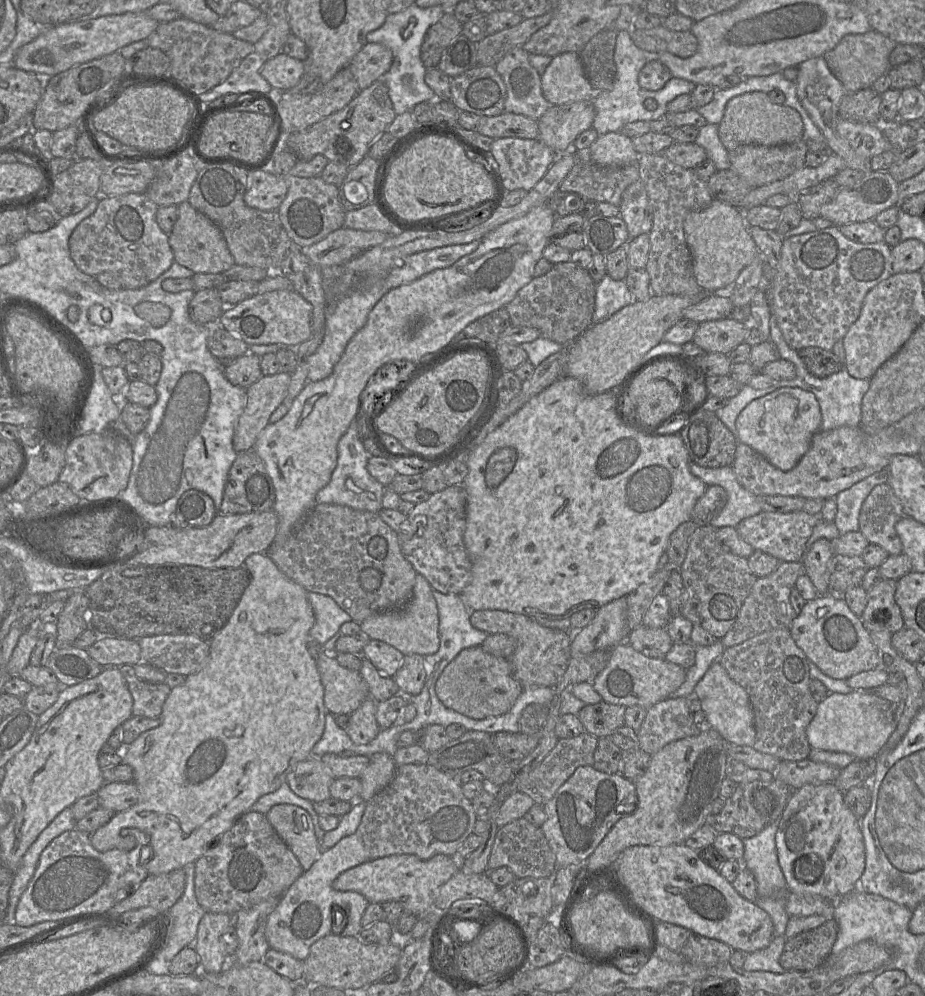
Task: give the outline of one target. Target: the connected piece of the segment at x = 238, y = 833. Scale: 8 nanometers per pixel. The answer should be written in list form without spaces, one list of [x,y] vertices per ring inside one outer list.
[[[247,811],[195,862],[195,895],[205,912],[235,915],[269,898],[281,898],[303,872],[267,817]]]

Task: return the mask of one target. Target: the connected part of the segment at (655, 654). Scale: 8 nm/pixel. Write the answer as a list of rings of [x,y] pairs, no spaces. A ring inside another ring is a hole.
[[[644,625],[630,631],[624,643],[628,643],[636,651],[654,659],[665,659],[673,646],[666,628],[652,629]]]

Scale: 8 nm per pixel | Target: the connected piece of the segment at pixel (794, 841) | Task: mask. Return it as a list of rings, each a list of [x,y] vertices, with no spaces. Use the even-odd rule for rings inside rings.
[[[834,783],[805,784],[792,790],[779,819],[775,841],[778,863],[789,893],[840,899],[858,887],[859,879],[865,868],[865,845],[860,829],[860,819],[845,804],[844,793]]]

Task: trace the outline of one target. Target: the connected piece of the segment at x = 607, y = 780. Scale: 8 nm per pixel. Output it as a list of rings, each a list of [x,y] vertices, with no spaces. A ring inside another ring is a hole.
[[[580,766],[543,805],[546,820],[541,826],[555,855],[556,870],[582,865],[593,853],[613,825],[636,807],[635,783],[621,773],[607,774],[593,766]]]

